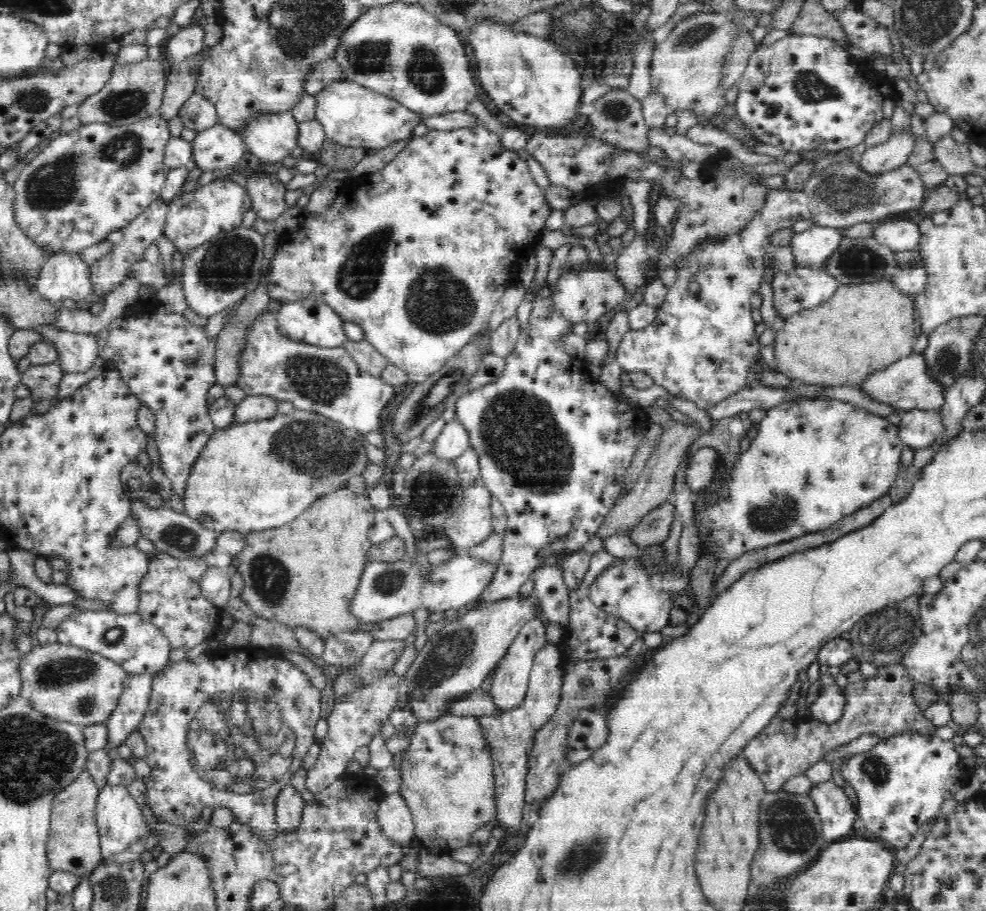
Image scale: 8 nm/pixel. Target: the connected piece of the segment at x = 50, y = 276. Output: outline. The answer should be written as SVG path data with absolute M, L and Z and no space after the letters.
M56 254L50 257L36 276L37 291L52 304L63 300L82 301L92 294L88 267L78 254Z

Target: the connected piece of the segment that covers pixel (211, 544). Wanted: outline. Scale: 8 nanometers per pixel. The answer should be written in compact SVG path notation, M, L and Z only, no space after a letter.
M145 505L142 510L134 510L134 512L140 518L143 536L150 540L160 553L172 555L180 560L205 560L216 550L218 533L204 529L200 523L188 518L186 513L176 513L166 506L151 509L148 505Z

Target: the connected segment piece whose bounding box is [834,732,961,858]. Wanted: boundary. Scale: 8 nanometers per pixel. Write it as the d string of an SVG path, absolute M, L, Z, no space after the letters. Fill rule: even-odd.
M902 732L900 735L886 737L872 750L855 754L841 765L839 762L834 764L834 771L842 774L842 782L848 784L856 793L859 800L858 814L865 826L866 836L880 842L884 848L896 854L896 858L903 855L918 828L937 816L940 806L961 789L958 753L954 751L954 747L956 746L951 741L944 742L940 737L926 738L915 733Z

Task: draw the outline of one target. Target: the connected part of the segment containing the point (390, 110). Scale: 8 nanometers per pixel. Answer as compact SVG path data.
M344 80L328 84L316 94L315 99L314 121L320 123L325 138L344 149L382 150L396 142L408 140L414 128L422 122L420 113L408 110L398 101Z

